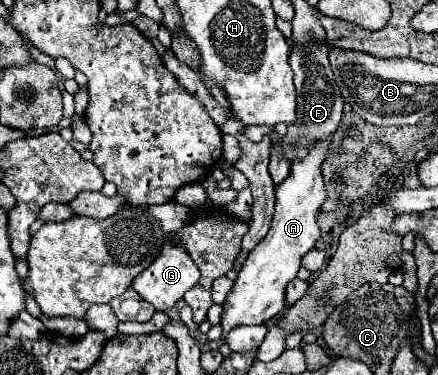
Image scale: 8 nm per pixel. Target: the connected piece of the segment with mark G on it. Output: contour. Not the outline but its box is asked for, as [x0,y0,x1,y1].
[131,240,201,312]

